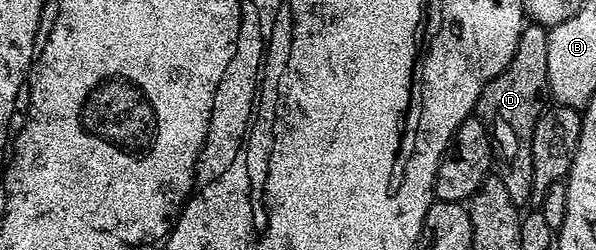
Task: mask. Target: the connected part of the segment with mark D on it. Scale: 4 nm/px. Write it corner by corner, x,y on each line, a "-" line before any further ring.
534,22
524,27
509,66
505,66
505,70
501,70
501,74
497,74
485,90
481,90
481,98
475,107
475,112
491,135
498,178
505,182
505,190
516,206
528,203
533,191
533,130
537,126
537,118
545,111
543,96
545,100
549,74
547,33
548,29

